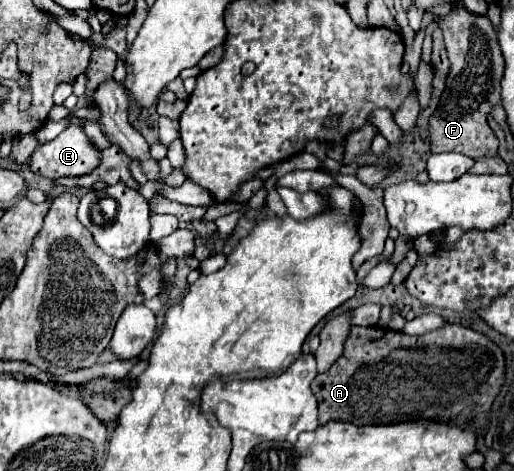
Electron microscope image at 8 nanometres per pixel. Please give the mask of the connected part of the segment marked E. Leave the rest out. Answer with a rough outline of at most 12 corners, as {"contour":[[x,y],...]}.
{"contour":[[78,123],[40,145],[30,169],[48,179],[82,177],[98,163]]}

